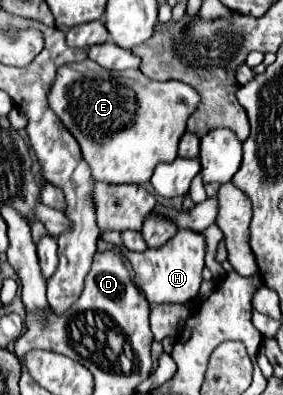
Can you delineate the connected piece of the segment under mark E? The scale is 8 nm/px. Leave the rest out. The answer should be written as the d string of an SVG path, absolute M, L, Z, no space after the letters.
M89 58L59 68L57 80L47 98L49 108L79 142L83 158L91 166L93 178L107 184L143 184L151 180L151 172L157 164L175 160L187 120L201 104L201 96L183 82L151 80L143 76L141 70L107 70Z

